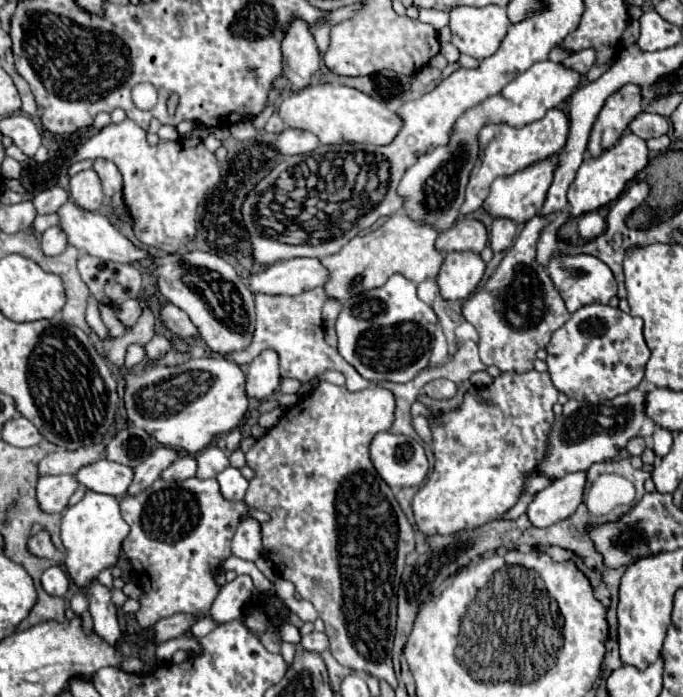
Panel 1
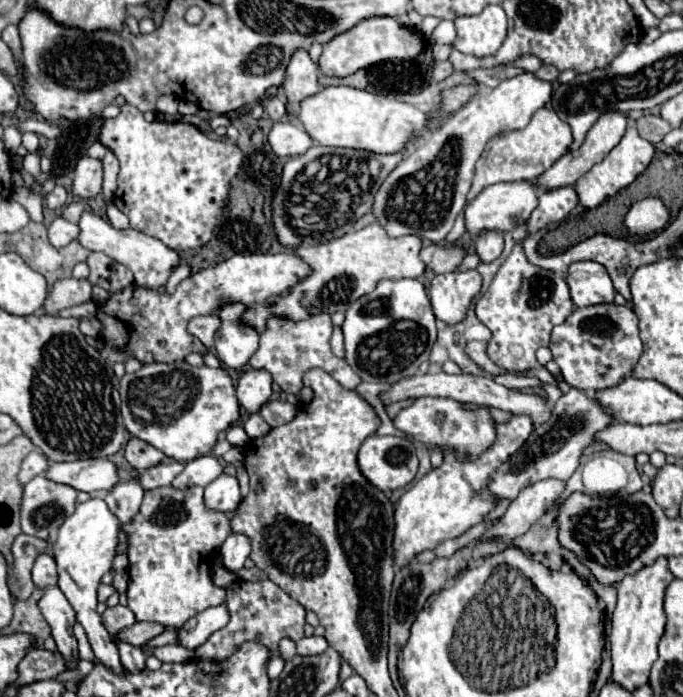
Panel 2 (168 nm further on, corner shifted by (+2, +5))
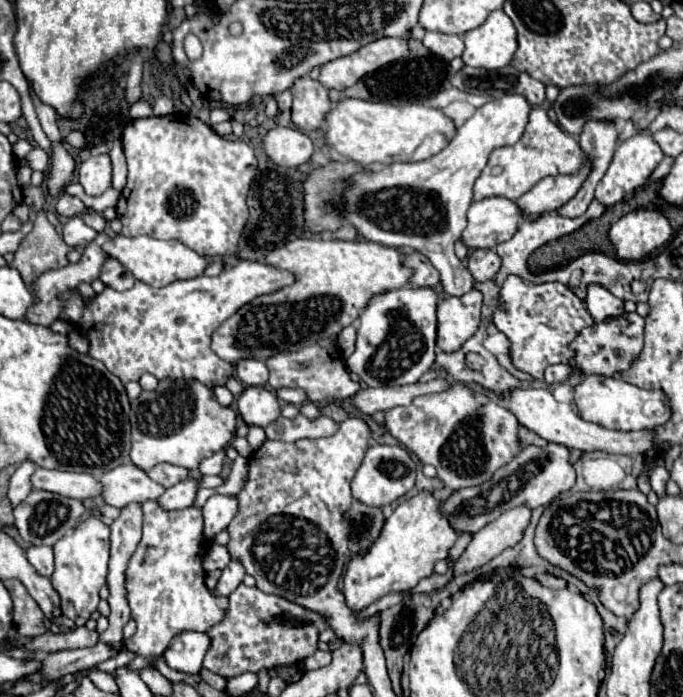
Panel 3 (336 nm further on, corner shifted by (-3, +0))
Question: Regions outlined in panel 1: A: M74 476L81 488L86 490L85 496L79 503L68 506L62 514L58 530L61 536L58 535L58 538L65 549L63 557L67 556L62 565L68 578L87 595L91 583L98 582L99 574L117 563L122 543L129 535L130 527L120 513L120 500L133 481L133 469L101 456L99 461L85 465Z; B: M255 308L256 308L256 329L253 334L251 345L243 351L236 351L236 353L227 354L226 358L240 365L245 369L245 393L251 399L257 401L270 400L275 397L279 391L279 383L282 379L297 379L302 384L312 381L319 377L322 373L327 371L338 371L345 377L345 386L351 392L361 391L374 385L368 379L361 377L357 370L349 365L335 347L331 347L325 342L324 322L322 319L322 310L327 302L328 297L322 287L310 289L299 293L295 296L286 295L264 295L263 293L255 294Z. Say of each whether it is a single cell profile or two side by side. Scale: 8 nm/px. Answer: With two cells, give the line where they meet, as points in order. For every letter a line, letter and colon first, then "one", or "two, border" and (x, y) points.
A: two, border (86, 491), (93, 490), (110, 494), (119, 500)
B: two, border (246, 369), (263, 350), (271, 349), (277, 355), (279, 375), (282, 378)

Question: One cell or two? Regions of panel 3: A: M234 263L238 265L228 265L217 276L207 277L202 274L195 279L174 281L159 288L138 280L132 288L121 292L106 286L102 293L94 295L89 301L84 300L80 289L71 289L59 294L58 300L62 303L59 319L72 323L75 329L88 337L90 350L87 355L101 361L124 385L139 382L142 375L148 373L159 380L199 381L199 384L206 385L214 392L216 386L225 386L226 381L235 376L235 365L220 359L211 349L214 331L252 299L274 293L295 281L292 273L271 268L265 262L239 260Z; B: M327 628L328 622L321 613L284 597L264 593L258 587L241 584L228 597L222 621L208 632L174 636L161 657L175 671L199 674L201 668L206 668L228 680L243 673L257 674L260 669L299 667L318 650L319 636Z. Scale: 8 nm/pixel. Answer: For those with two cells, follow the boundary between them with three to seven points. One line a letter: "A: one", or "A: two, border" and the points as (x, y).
A: one
B: two, border (207, 632), (209, 645), (201, 662), (203, 667)

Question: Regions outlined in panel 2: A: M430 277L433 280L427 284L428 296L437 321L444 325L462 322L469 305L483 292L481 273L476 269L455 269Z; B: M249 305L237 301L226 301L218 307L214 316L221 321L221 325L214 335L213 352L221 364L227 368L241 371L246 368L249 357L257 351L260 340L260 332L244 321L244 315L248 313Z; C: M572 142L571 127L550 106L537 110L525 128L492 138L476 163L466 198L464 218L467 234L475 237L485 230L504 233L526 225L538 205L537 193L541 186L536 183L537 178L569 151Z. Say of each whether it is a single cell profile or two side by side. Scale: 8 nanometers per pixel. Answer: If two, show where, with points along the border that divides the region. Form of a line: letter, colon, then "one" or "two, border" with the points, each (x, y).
A: one
B: one
C: two, border (535, 181), (518, 179), (516, 181), (491, 183), (466, 205)

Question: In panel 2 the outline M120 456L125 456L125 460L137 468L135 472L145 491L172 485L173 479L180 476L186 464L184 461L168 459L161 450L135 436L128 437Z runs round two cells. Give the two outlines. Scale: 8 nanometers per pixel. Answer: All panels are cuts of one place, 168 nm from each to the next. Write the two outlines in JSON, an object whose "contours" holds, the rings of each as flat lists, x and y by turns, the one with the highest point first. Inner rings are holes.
{"contours":[[[135,436,128,437,128,441,123,446,120,456,125,456,125,460,133,468,137,468,135,472,151,468,167,458,161,450]],[[164,459,160,464,154,465,140,472,137,472,140,477,140,482,143,489,154,490,161,486,172,485,173,479,180,476,185,469,185,462,173,459]]]}

